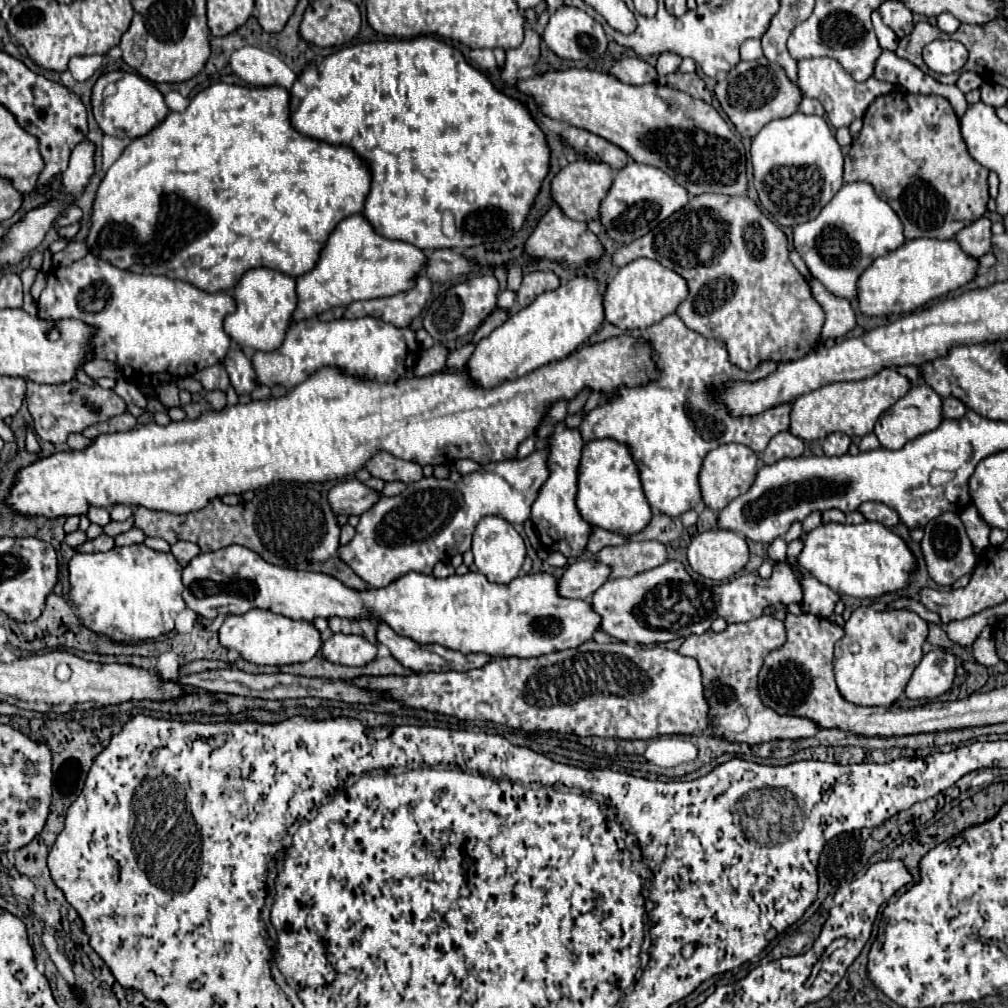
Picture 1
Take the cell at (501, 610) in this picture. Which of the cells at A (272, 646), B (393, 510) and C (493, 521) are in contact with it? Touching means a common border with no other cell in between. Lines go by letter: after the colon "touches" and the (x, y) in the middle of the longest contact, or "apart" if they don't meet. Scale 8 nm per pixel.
A: touches (277, 613)
B: touches (401, 578)
C: touches (498, 582)

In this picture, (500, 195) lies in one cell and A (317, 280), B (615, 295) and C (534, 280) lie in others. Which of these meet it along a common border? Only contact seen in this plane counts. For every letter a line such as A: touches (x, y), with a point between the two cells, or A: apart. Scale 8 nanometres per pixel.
A: touches (392, 238)
B: apart
C: apart

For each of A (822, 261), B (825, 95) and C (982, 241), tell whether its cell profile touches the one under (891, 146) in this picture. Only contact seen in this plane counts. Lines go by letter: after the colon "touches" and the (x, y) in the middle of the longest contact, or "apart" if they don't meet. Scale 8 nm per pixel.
A: touches (884, 200)
B: touches (877, 98)
C: touches (966, 226)

